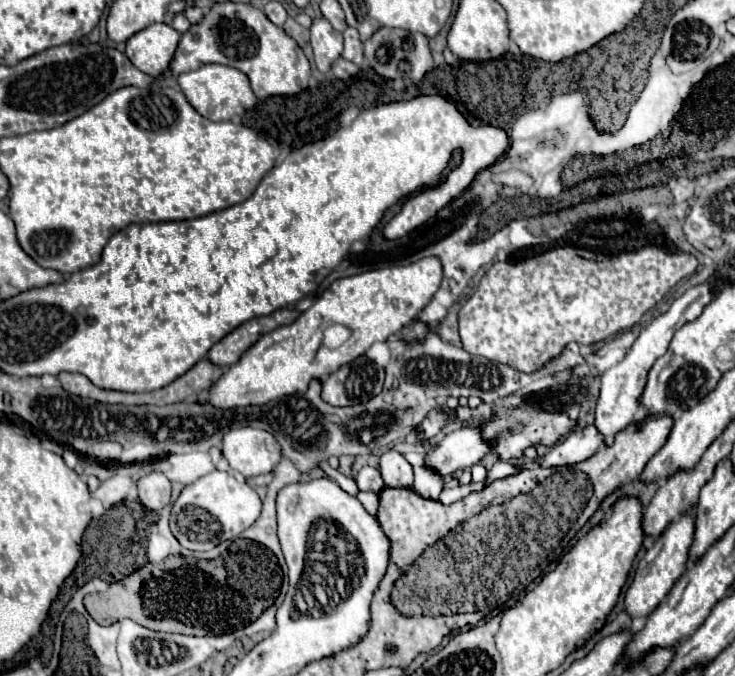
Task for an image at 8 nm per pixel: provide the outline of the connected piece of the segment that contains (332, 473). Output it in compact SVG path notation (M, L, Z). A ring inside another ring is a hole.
M323 463L323 465L321 465L321 469L323 469L323 471L325 471L325 473L331 477L331 479L335 479L343 491L347 491L349 495L357 495L357 491L359 491L359 489L357 489L357 483L355 483L353 479L349 479L349 477L341 475L339 471L331 469L327 463Z

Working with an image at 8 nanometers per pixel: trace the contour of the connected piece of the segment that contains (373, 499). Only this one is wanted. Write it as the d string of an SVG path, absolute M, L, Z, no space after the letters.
M359 493L357 495L357 499L363 503L363 507L367 509L367 513L369 515L375 515L377 513L377 505L379 505L379 497L375 495L375 493Z

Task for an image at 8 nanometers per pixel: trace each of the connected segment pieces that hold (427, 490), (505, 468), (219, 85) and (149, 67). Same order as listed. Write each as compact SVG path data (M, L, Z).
M415 467L415 493L425 497L425 499L437 499L439 493L443 489L443 479L435 477L435 473L431 473L431 469L423 469Z
M497 461L497 463L487 471L485 485L491 485L493 481L499 481L499 479L505 479L505 477L511 477L511 475L517 475L517 473L519 473L519 467L517 467L517 465L505 463L505 461Z
M215 63L201 65L195 71L181 73L177 77L177 83L185 93L187 101L193 105L193 109L211 121L229 121L233 115L243 115L257 101L251 91L247 75L227 65L215 65Z
M153 23L129 37L125 55L137 69L151 77L157 77L171 63L179 37L181 33L173 27L165 23Z

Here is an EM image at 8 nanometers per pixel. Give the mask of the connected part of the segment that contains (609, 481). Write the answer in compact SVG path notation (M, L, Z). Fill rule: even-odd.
M655 417L655 421L647 421L647 429L643 429L643 433L631 433L631 425L629 425L627 429L623 429L623 433L617 433L615 443L613 443L611 447L607 447L607 449L601 447L593 457L589 457L587 461L583 461L583 463L577 465L577 471L581 471L581 473L585 473L585 475L589 477L589 481L591 481L591 485L593 485L593 495L591 495L591 499L587 501L587 505L585 505L585 509L583 509L583 515L577 519L575 527L567 533L565 543L593 517L593 513L599 509L601 501L603 501L607 495L615 493L619 487L623 487L625 483L629 483L629 481L633 481L633 479L637 479L637 477L641 475L641 471L643 471L643 467L647 465L647 461L649 461L649 459L663 447L663 443L667 441L669 431L671 431L671 425L673 425L673 419L671 419L671 417Z

